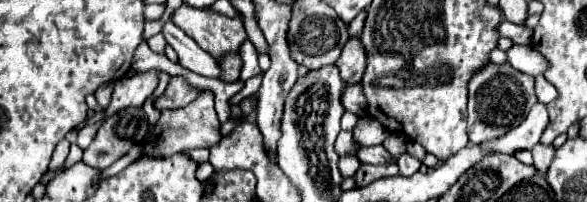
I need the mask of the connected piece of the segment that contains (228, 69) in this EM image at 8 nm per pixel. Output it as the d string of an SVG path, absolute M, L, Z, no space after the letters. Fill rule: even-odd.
M227 54L223 60L221 60L221 68L223 68L223 80L227 82L235 82L239 80L239 72L241 72L241 58L239 54Z

